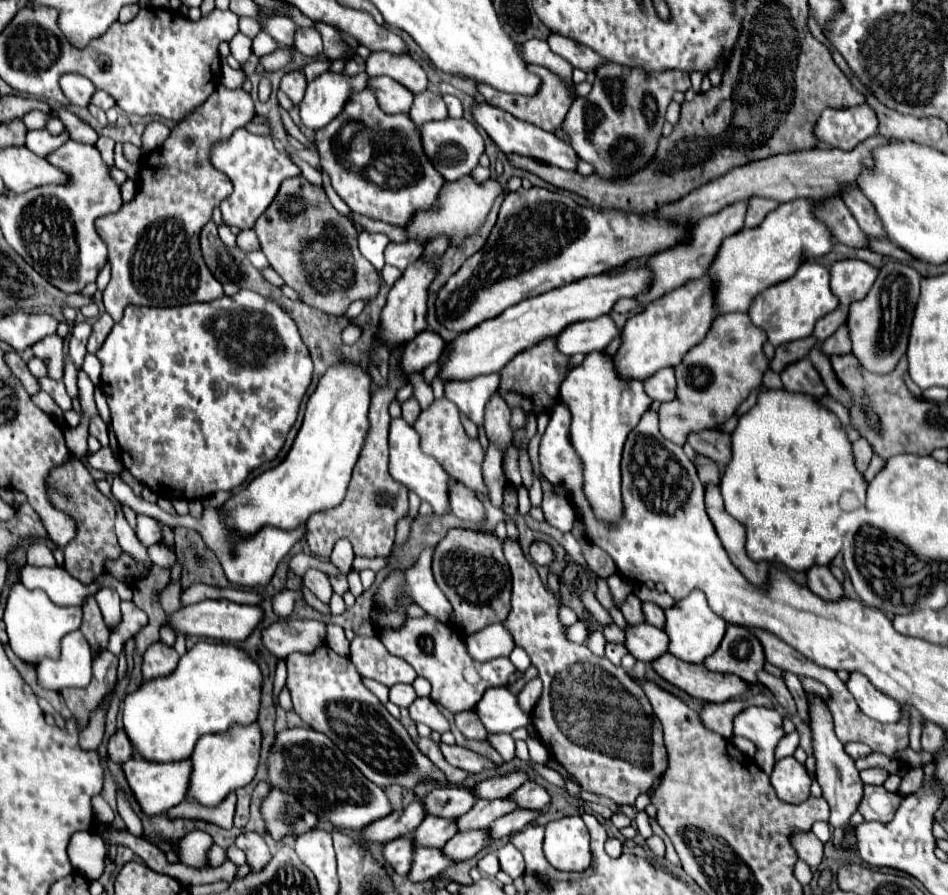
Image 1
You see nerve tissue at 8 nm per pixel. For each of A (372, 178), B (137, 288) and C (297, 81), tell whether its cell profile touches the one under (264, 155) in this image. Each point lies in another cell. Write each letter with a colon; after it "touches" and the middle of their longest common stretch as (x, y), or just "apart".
A: apart
B: touches (219, 169)
C: apart

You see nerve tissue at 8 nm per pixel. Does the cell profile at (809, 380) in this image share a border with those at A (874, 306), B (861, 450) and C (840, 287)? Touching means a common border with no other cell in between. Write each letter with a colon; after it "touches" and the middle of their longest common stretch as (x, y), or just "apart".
A: apart
B: apart
C: apart

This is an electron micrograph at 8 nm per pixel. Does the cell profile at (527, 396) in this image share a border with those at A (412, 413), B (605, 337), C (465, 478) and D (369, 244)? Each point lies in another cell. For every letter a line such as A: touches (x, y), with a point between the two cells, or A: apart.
A: apart
B: touches (558, 350)
C: apart
D: apart

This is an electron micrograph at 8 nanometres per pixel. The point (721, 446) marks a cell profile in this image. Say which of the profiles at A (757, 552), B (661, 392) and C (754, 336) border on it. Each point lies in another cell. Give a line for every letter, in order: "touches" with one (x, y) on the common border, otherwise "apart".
A: touches (731, 452)
B: apart
C: touches (699, 431)

